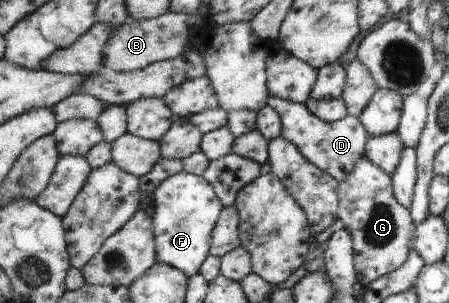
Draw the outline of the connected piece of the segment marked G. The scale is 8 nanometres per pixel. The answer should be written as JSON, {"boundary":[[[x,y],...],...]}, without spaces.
{"boundary":[[[364,157],[351,175],[344,182],[339,182],[339,214],[338,218],[345,224],[344,229],[352,238],[352,250],[354,250],[354,268],[358,282],[366,287],[380,278],[383,274],[394,272],[400,268],[410,252],[410,226],[412,217],[410,209],[404,208],[394,193],[394,181],[391,176],[383,171],[377,164]]]}

